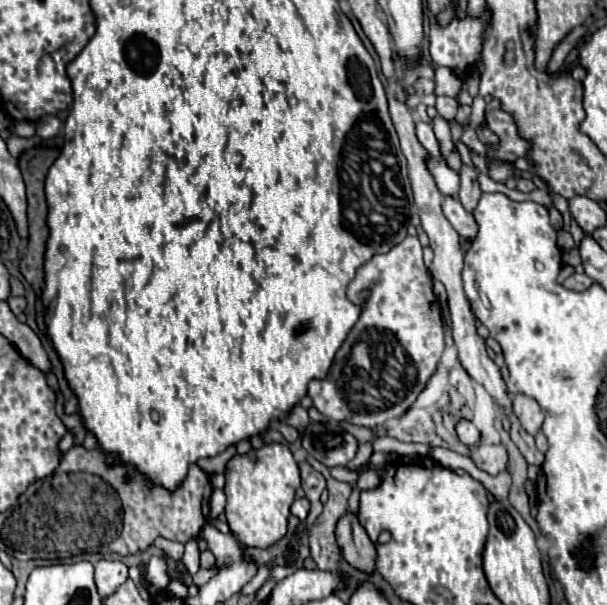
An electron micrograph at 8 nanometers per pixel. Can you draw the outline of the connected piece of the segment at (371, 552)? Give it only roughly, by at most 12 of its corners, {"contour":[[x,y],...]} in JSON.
{"contour":[[349,512],[337,524],[343,558],[375,572],[377,548]]}

